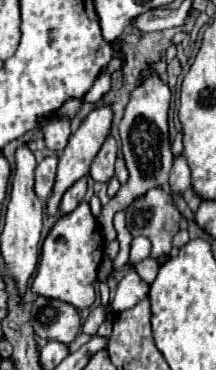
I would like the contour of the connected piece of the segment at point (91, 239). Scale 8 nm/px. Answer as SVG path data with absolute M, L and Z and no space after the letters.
M82 201L72 213L62 215L46 235L32 291L42 297L66 301L76 309L92 307L96 301L94 283L98 279L98 265L102 261L102 255L104 255L104 239L100 227L92 217L88 203Z

